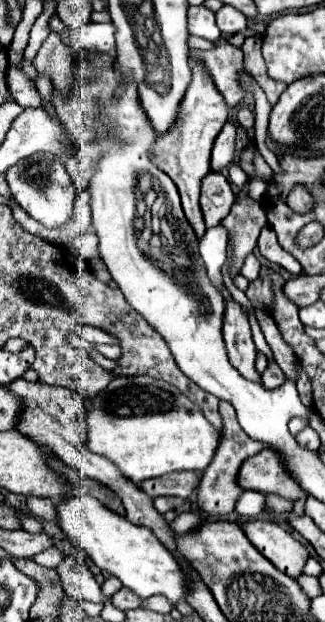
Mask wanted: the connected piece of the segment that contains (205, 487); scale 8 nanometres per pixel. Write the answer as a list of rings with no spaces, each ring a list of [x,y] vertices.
[[[221,402],[219,404],[219,412],[223,416],[223,440],[215,452],[215,458],[213,462],[207,466],[203,478],[201,478],[201,484],[199,484],[199,506],[201,510],[205,510],[209,516],[221,516],[221,514],[229,514],[233,512],[235,508],[235,502],[237,498],[241,496],[241,490],[237,486],[237,472],[239,472],[239,466],[243,464],[245,458],[257,454],[259,450],[263,450],[265,446],[261,446],[261,442],[253,442],[239,426],[237,418],[235,418],[235,410],[233,406],[229,406],[229,402]]]

